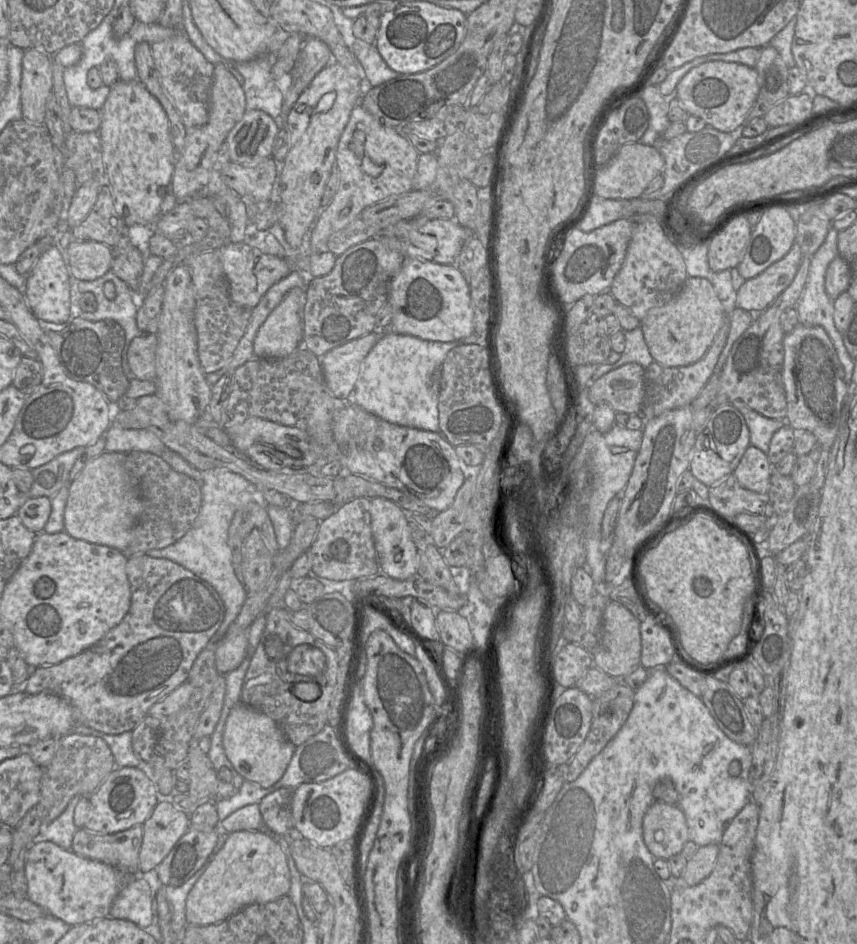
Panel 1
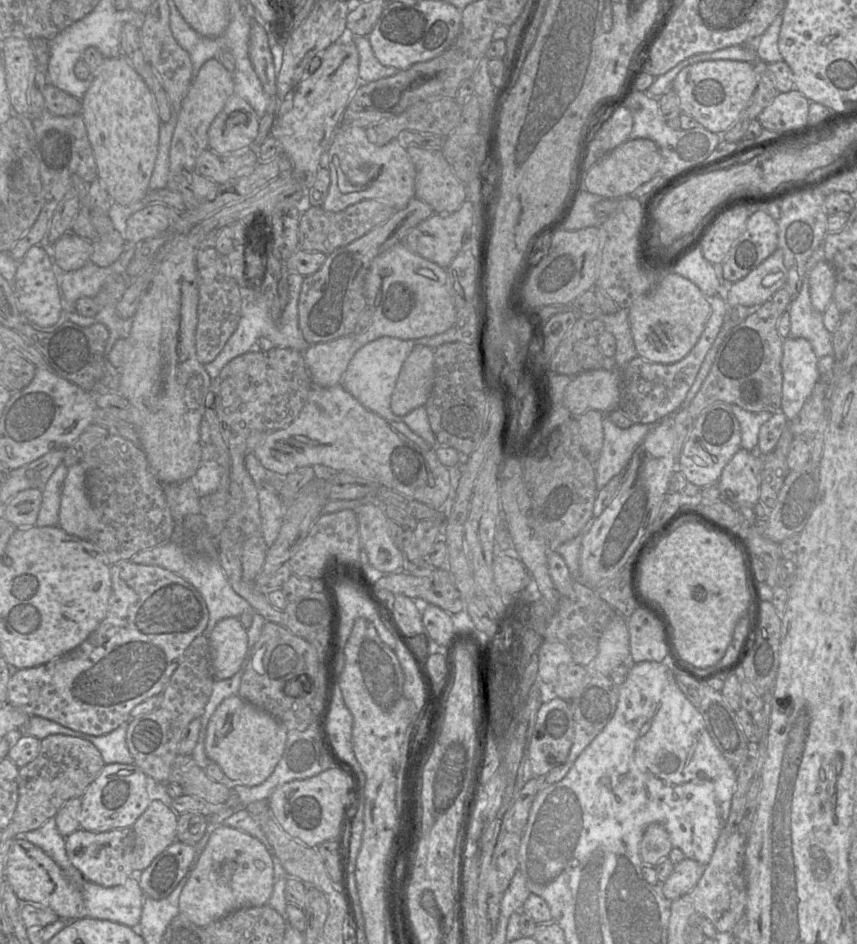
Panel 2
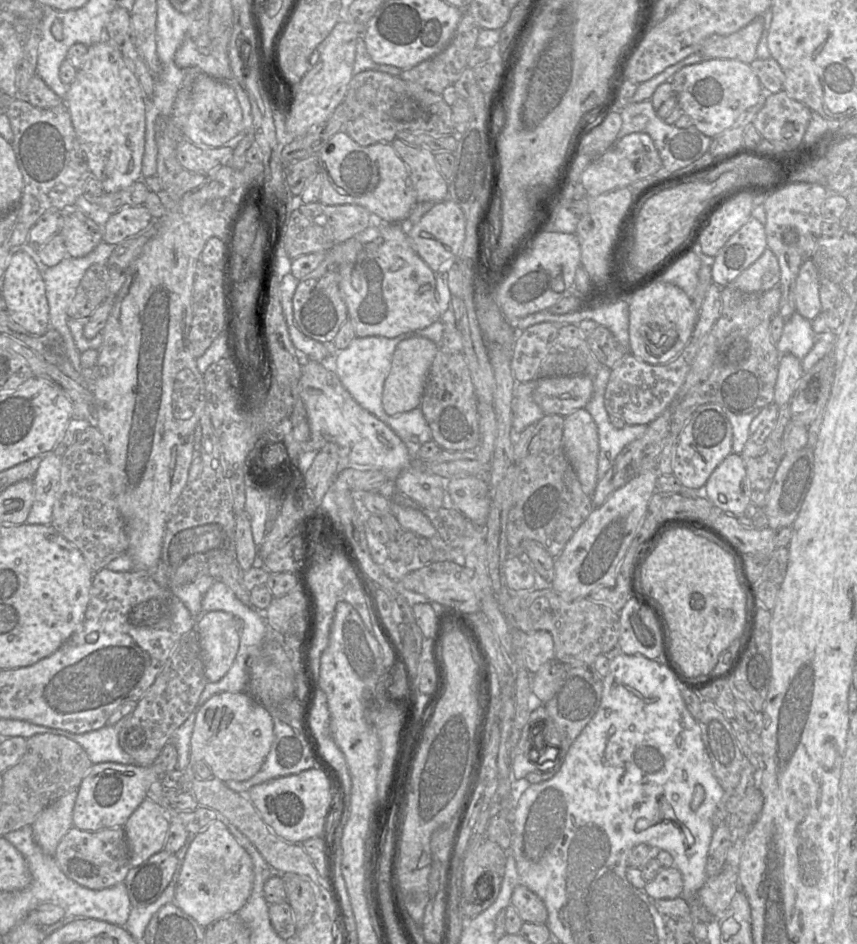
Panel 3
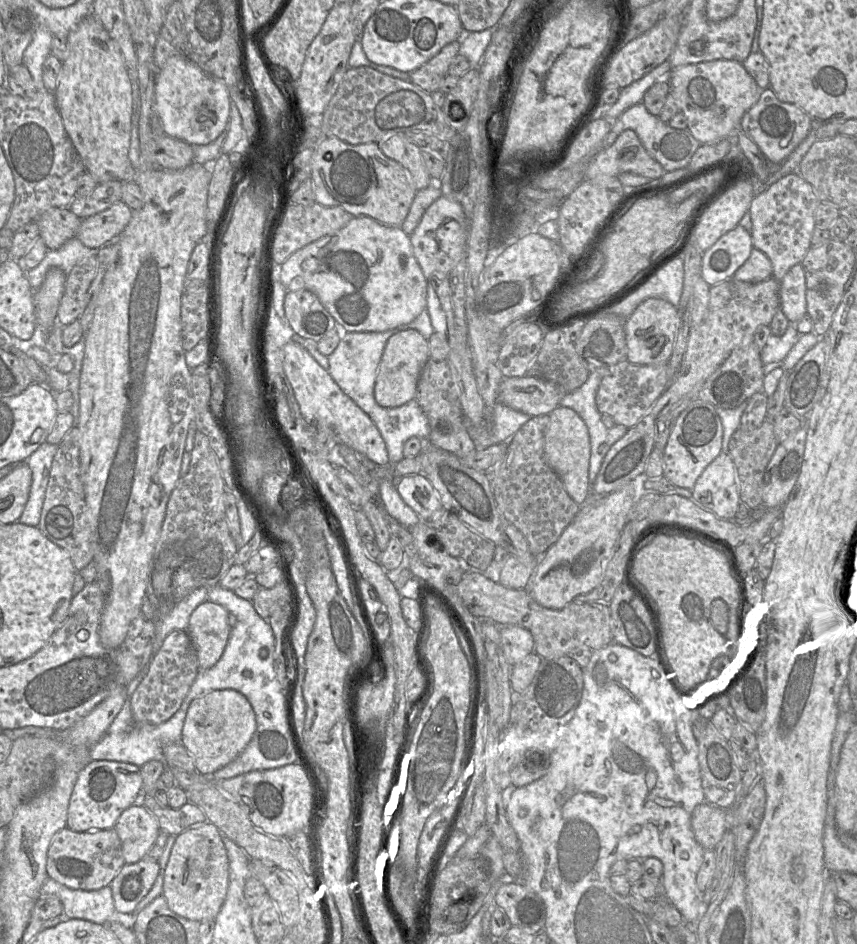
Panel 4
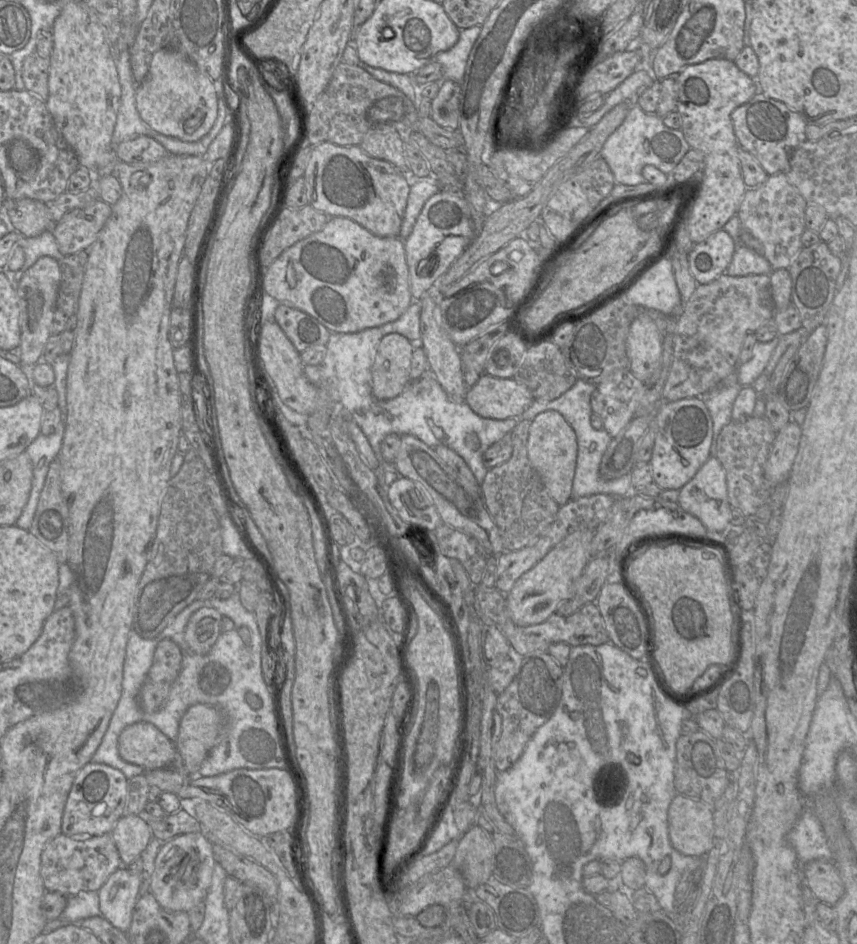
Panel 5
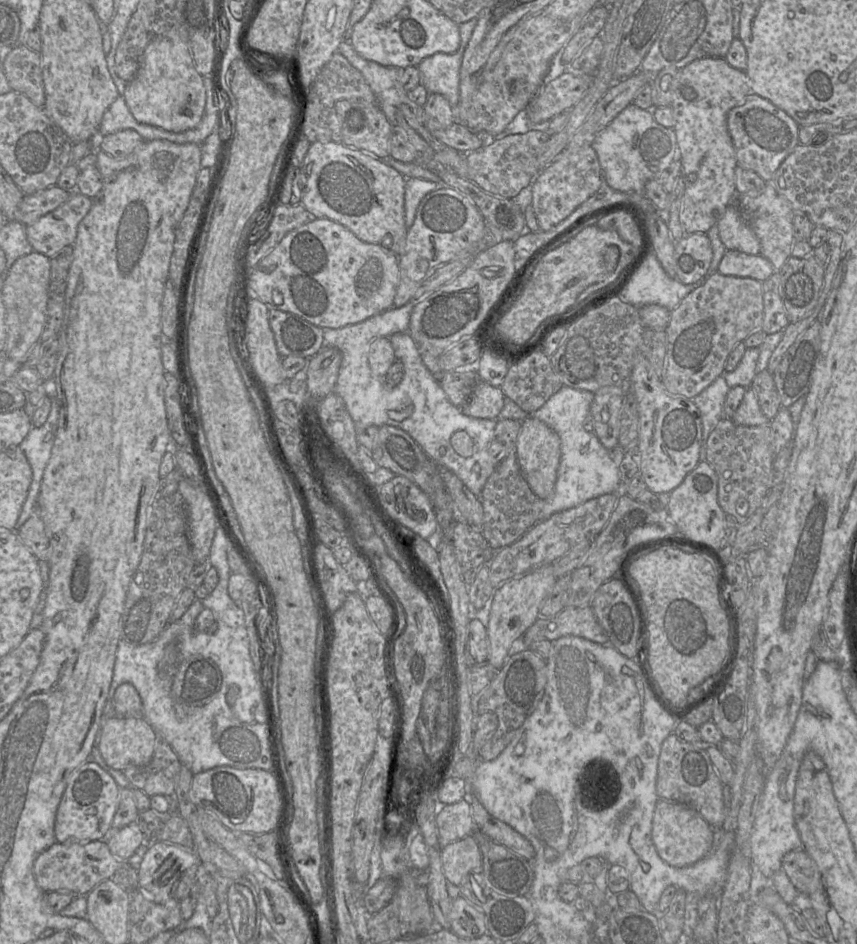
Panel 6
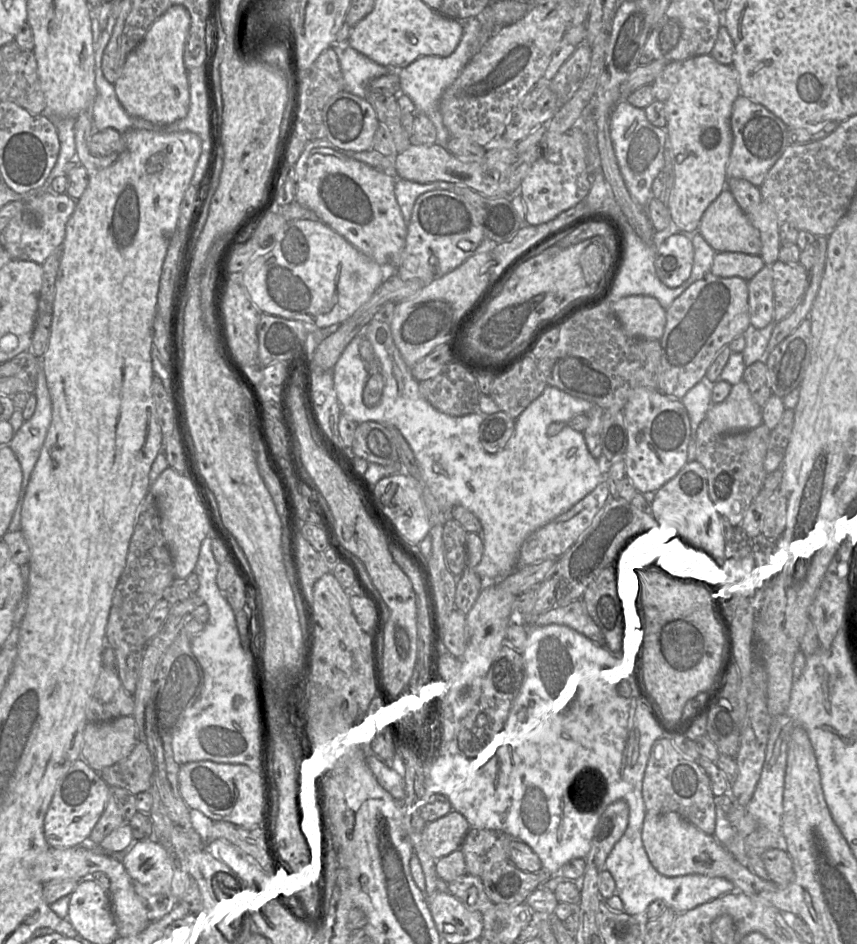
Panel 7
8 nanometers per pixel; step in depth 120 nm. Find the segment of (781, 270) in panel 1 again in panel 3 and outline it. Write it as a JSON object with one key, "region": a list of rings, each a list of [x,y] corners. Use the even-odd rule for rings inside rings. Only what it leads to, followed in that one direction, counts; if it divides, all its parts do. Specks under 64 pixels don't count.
{"region":[[[768,247],[763,254],[733,282],[743,292],[761,292],[779,284],[780,267],[776,255]]]}

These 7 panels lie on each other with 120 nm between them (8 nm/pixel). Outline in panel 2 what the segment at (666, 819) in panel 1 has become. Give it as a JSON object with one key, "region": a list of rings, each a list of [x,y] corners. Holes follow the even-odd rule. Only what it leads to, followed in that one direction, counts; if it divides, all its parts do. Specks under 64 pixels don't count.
{"region":[[[660,823],[649,824],[640,842],[641,860],[646,865],[657,865],[668,857],[673,846],[666,828]]]}

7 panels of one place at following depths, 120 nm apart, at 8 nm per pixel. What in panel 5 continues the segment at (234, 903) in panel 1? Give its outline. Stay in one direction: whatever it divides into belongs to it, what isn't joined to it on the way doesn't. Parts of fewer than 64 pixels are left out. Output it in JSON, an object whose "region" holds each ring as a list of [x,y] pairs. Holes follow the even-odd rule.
{"region":[[[202,831],[175,836],[164,841],[158,851],[150,876],[150,893],[165,910],[188,912],[204,902],[215,864],[212,842]]]}

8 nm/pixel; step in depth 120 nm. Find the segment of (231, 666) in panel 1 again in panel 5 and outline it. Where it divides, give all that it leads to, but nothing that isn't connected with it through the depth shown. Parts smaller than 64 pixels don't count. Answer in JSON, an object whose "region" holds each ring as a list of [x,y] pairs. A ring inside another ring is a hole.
{"region":[[[203,607],[190,617],[185,629],[189,650],[198,655],[207,654],[221,634],[223,616],[214,608]]]}

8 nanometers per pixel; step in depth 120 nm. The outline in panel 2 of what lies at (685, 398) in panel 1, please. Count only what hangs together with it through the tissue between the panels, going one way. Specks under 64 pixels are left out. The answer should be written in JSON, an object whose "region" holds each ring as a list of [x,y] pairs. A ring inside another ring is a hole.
{"region":[[[719,295],[707,298],[711,307],[711,314],[699,340],[684,358],[675,363],[662,364],[647,361],[637,356],[625,367],[619,367],[620,401],[617,409],[634,424],[659,422],[663,418],[675,414],[685,399],[708,350],[723,325],[728,309],[728,304]]]}

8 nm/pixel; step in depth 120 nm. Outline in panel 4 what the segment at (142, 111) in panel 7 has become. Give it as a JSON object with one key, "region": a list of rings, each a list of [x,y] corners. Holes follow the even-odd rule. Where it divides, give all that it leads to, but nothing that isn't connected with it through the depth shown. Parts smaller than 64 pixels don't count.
{"region":[[[170,56],[157,71],[154,86],[156,112],[163,132],[190,145],[206,145],[226,129],[230,96],[225,82],[205,73],[184,56]]]}

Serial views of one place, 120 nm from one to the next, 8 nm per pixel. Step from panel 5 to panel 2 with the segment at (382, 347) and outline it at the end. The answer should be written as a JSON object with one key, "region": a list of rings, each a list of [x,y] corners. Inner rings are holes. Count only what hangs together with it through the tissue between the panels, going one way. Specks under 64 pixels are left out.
{"region":[[[417,345],[405,359],[391,396],[394,414],[404,416],[426,404],[434,384],[434,350]]]}

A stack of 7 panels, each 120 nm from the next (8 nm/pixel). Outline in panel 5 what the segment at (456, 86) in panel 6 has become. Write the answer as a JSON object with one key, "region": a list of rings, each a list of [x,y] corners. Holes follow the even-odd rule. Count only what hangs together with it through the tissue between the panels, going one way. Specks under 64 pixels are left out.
{"region":[[[480,25],[461,29],[456,44],[449,50],[435,56],[435,62],[441,65],[444,80],[452,80],[462,84],[470,51],[480,32]]]}

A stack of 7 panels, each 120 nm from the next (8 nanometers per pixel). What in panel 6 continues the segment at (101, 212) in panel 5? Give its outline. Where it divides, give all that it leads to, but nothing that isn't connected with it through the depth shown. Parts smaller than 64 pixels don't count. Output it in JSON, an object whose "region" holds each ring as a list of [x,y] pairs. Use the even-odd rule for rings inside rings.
{"region":[[[71,192],[65,203],[26,226],[27,241],[34,252],[51,258],[75,242],[78,225],[91,209],[93,199]]]}

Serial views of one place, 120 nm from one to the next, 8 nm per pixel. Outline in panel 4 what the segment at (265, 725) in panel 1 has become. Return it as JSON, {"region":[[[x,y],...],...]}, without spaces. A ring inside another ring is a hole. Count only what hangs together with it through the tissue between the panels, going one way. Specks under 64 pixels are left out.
{"region":[[[234,689],[211,691],[190,704],[182,729],[181,743],[192,755],[196,771],[211,775],[234,760],[256,731],[256,715],[248,699]]]}

